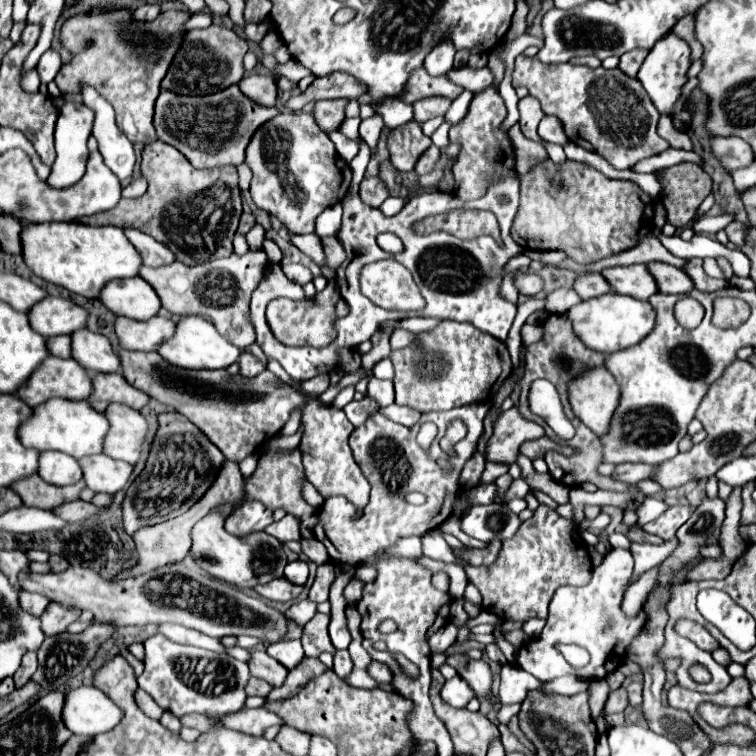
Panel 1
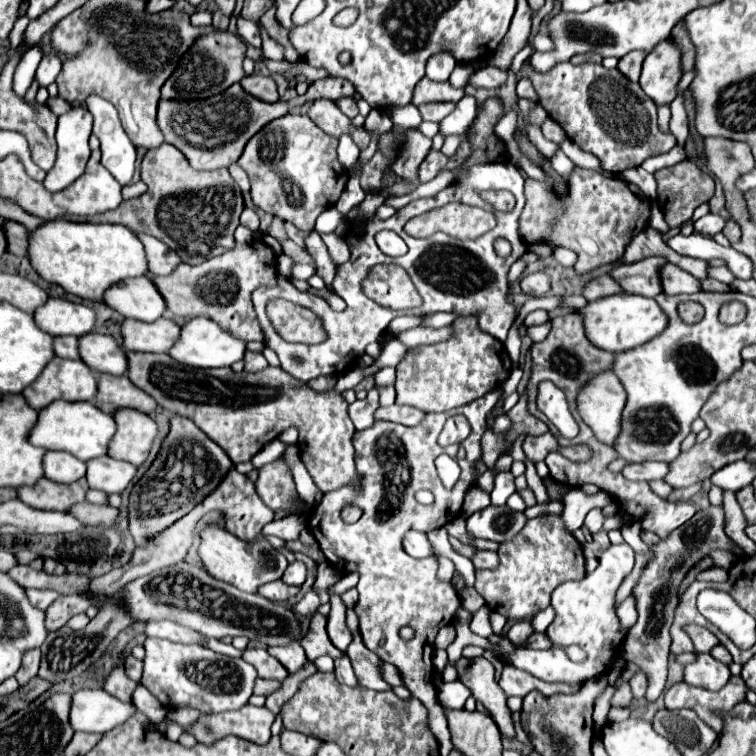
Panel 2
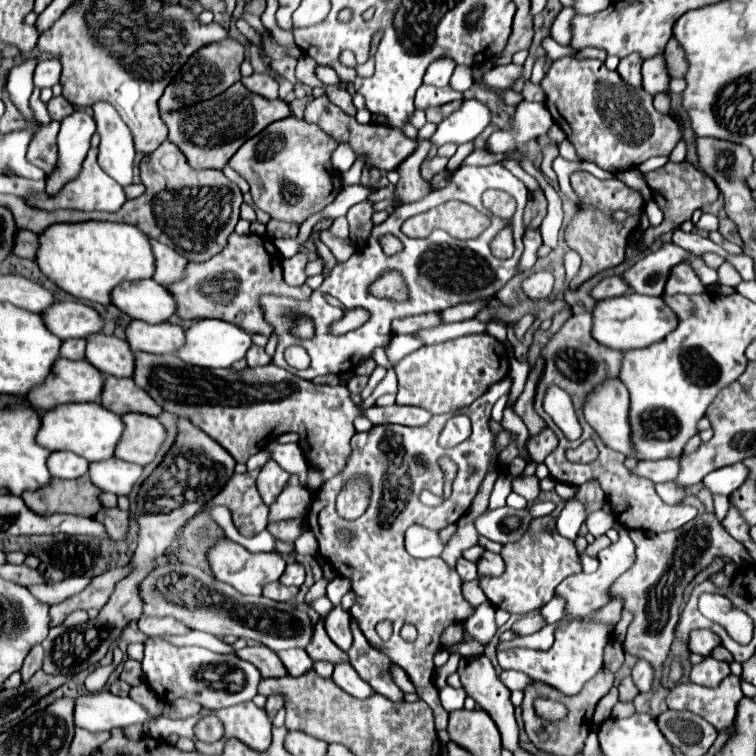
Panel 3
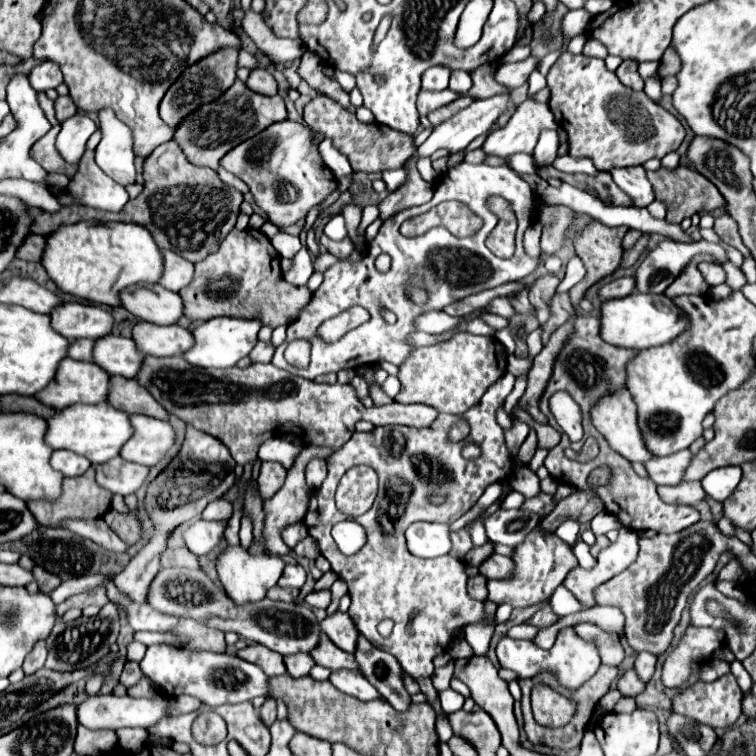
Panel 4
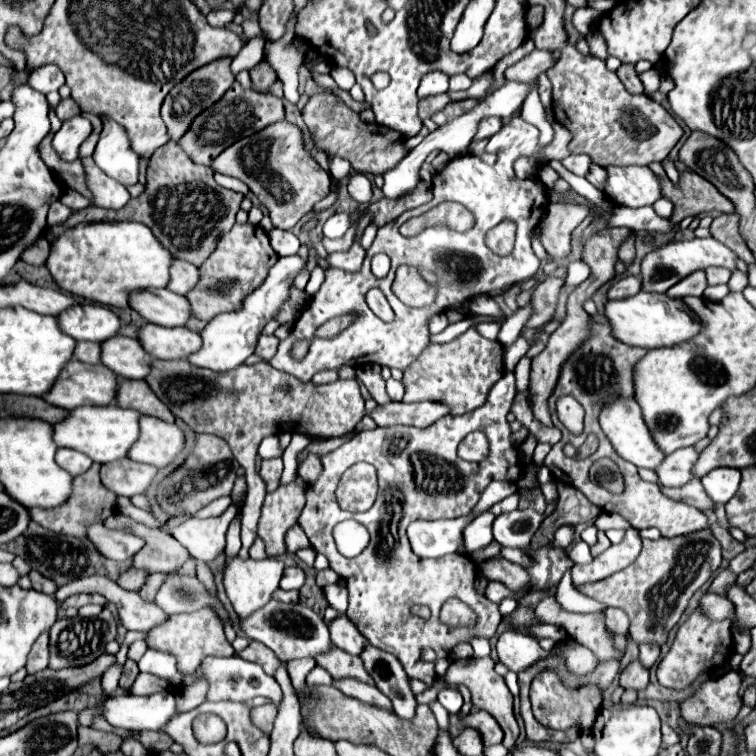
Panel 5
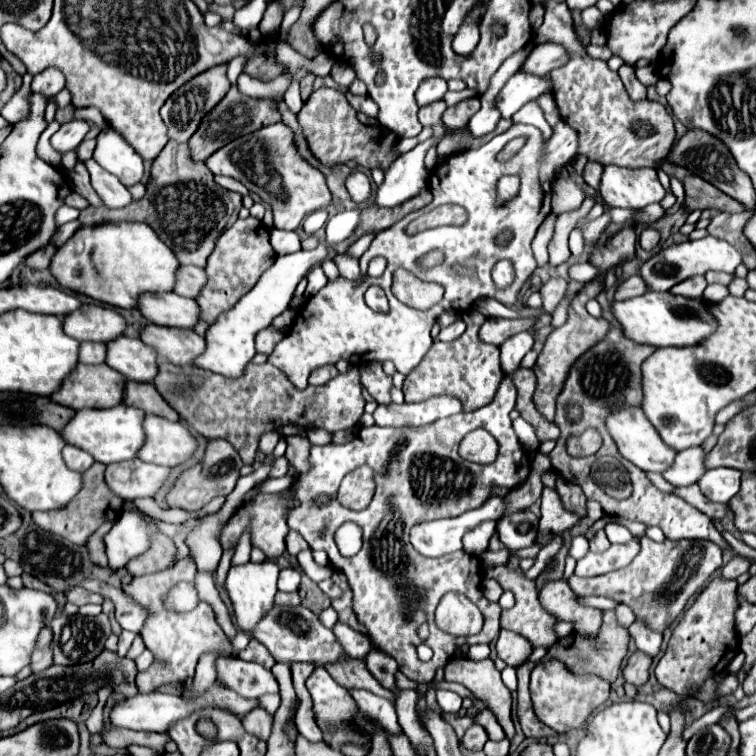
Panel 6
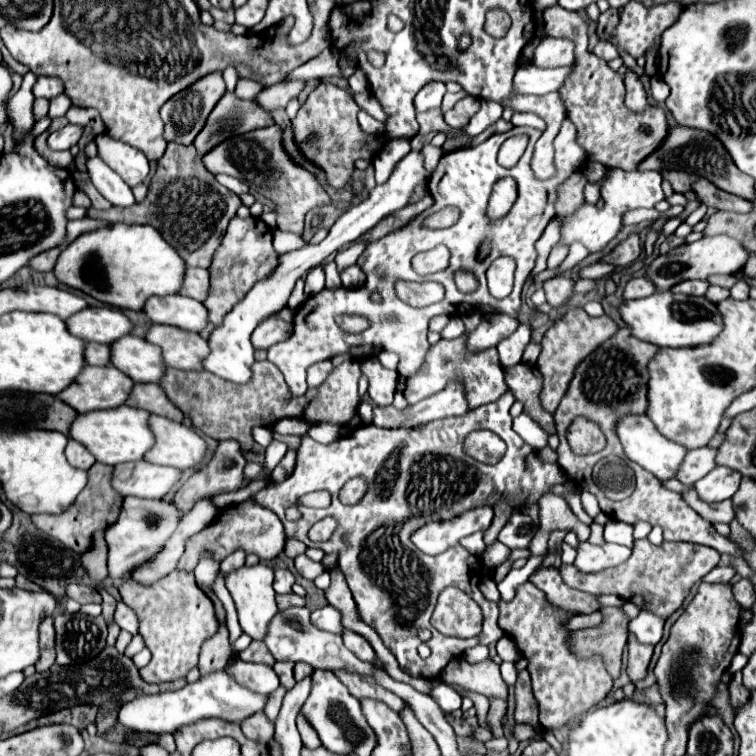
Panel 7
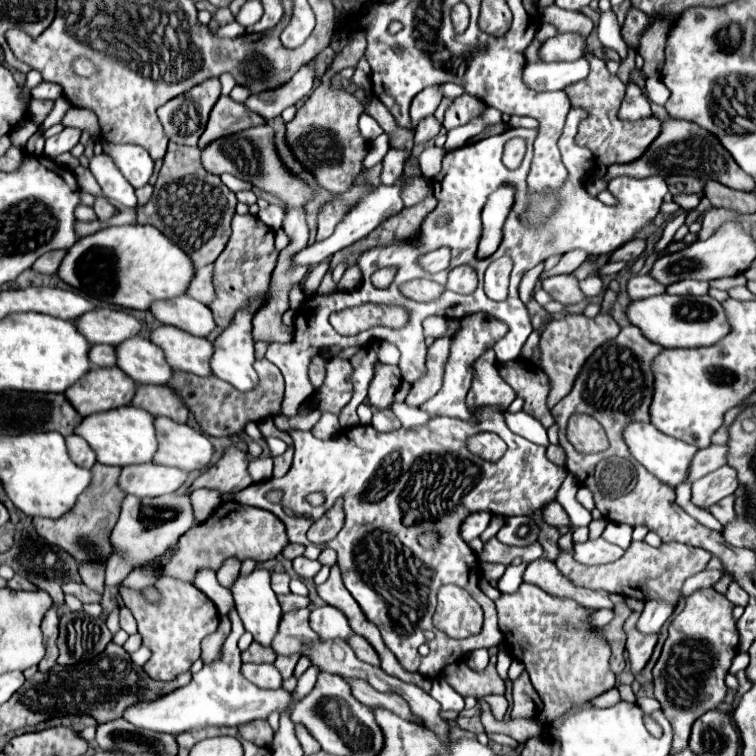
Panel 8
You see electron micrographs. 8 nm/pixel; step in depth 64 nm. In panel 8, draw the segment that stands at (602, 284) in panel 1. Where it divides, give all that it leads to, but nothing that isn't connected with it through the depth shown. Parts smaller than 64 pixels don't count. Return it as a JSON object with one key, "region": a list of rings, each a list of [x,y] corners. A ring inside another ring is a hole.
{"region":[[[638,274],[638,276],[632,276],[628,282],[628,294],[632,300],[644,300],[662,292],[664,292],[664,286],[652,274],[646,274],[646,276]]]}

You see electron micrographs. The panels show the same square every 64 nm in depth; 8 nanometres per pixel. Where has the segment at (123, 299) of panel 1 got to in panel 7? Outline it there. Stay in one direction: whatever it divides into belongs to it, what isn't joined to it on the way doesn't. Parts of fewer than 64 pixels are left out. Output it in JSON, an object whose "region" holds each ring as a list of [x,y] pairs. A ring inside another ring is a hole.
{"region":[[[174,294],[174,296],[152,296],[144,304],[146,316],[154,324],[170,324],[190,332],[202,332],[208,326],[208,310],[202,302]]]}

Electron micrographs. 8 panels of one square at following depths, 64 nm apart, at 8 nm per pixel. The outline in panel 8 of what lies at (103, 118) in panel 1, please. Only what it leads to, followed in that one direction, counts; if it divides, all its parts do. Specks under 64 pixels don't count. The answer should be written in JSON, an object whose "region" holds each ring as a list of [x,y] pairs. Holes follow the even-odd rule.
{"region":[[[102,142],[102,146],[104,152],[114,158],[116,166],[134,188],[142,188],[148,184],[150,176],[154,174],[154,160],[148,156],[144,148],[132,144],[106,144],[106,142]]]}

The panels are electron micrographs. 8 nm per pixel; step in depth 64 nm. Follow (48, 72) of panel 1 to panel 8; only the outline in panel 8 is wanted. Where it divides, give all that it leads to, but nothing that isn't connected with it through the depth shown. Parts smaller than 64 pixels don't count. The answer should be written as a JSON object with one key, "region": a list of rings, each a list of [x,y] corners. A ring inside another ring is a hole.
{"region":[[[42,82],[40,86],[32,88],[32,98],[36,100],[56,100],[62,96],[62,88],[58,88],[58,84],[52,82]]]}

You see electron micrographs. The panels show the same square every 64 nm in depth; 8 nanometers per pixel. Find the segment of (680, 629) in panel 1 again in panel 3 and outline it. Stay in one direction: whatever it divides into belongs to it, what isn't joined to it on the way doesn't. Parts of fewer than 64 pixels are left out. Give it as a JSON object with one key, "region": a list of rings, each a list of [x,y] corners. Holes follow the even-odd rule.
{"region":[[[692,630],[688,640],[688,652],[710,656],[710,652],[720,646],[720,636],[716,636],[712,630]]]}

